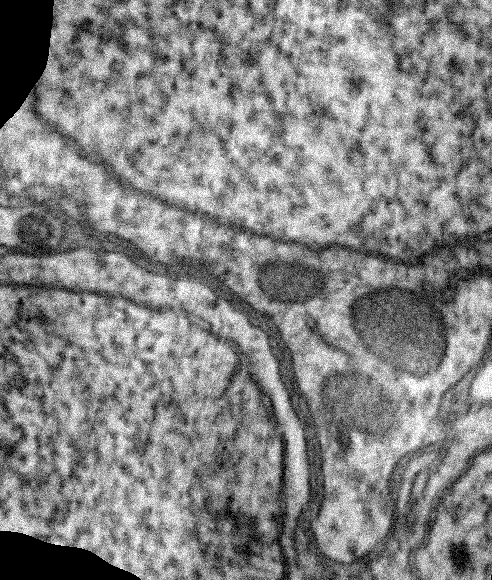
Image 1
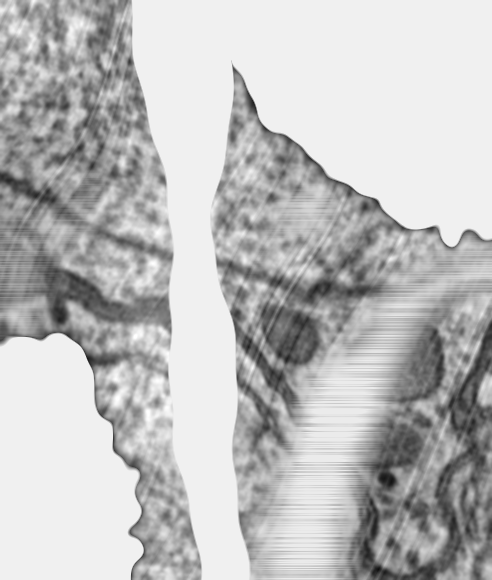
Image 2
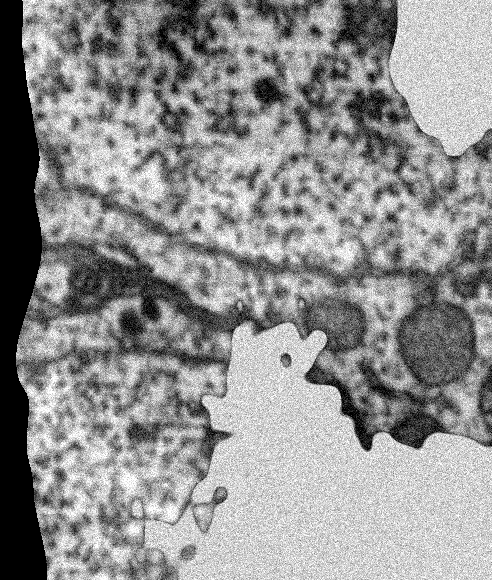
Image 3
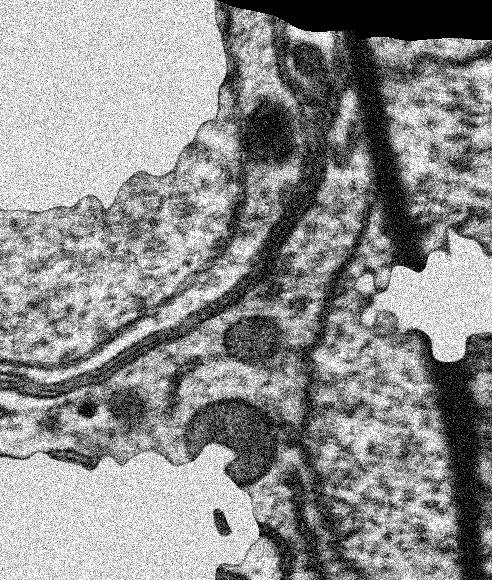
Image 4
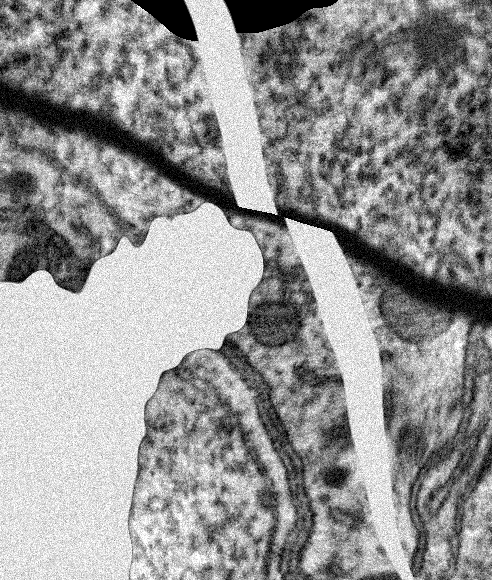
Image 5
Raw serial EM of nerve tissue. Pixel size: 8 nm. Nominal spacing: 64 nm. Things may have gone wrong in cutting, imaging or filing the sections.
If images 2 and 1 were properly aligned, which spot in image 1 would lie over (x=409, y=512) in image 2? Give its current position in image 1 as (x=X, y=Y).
(x=356, y=495)

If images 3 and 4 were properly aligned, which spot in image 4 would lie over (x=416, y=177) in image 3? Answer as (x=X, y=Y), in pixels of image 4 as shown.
(x=414, y=442)

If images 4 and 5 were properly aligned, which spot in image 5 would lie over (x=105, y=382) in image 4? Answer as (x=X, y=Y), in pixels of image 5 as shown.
(x=305, y=460)

